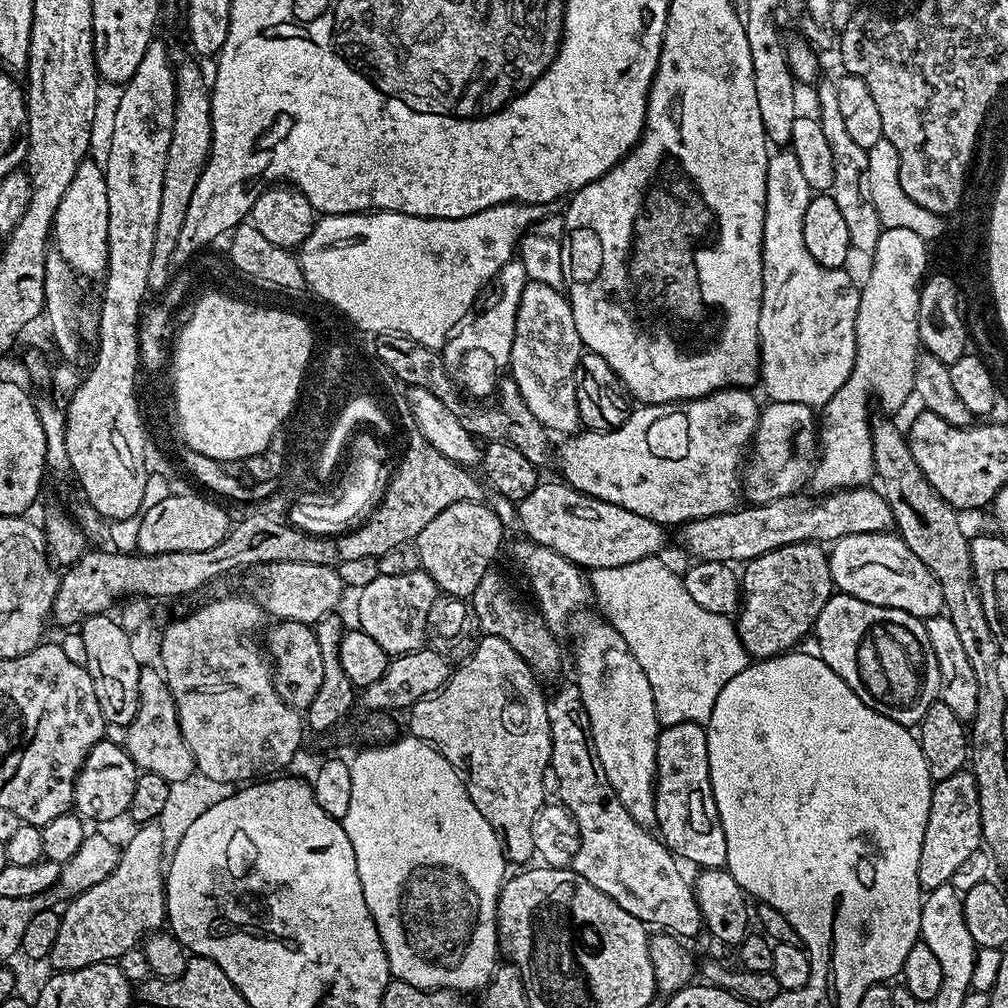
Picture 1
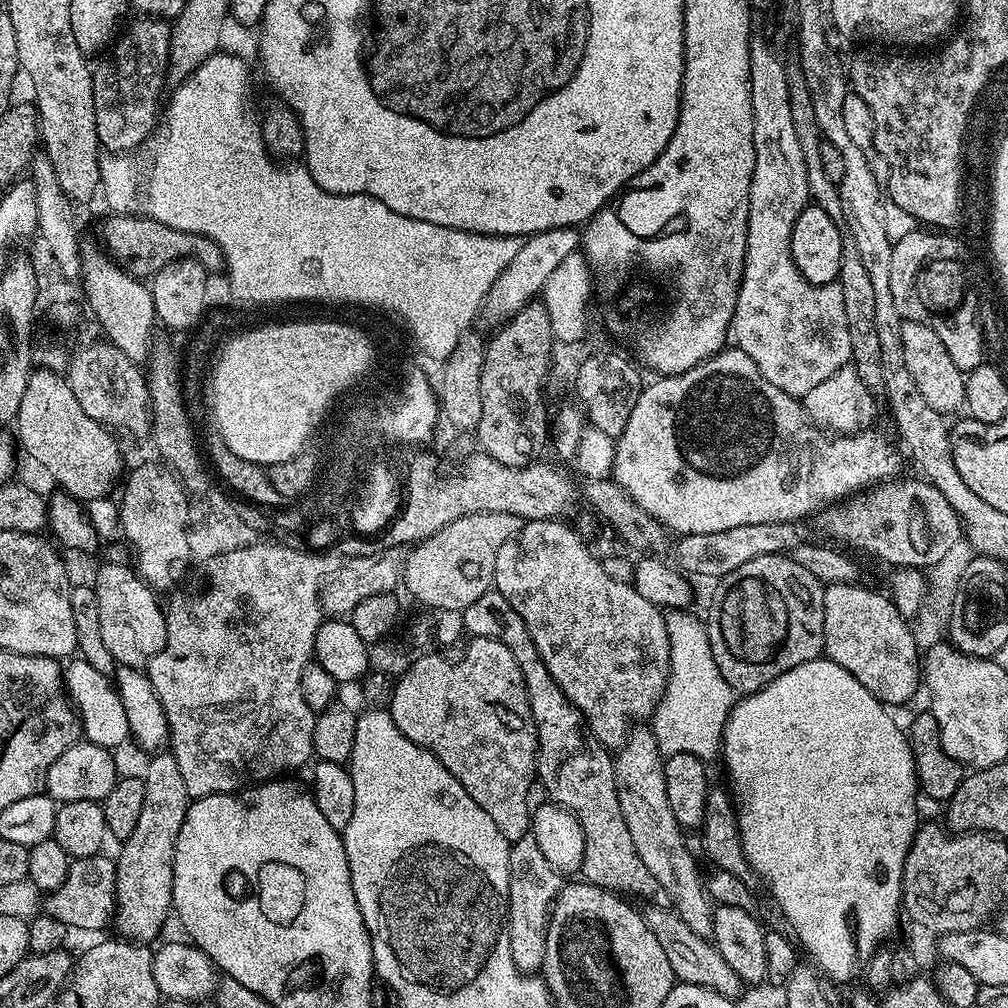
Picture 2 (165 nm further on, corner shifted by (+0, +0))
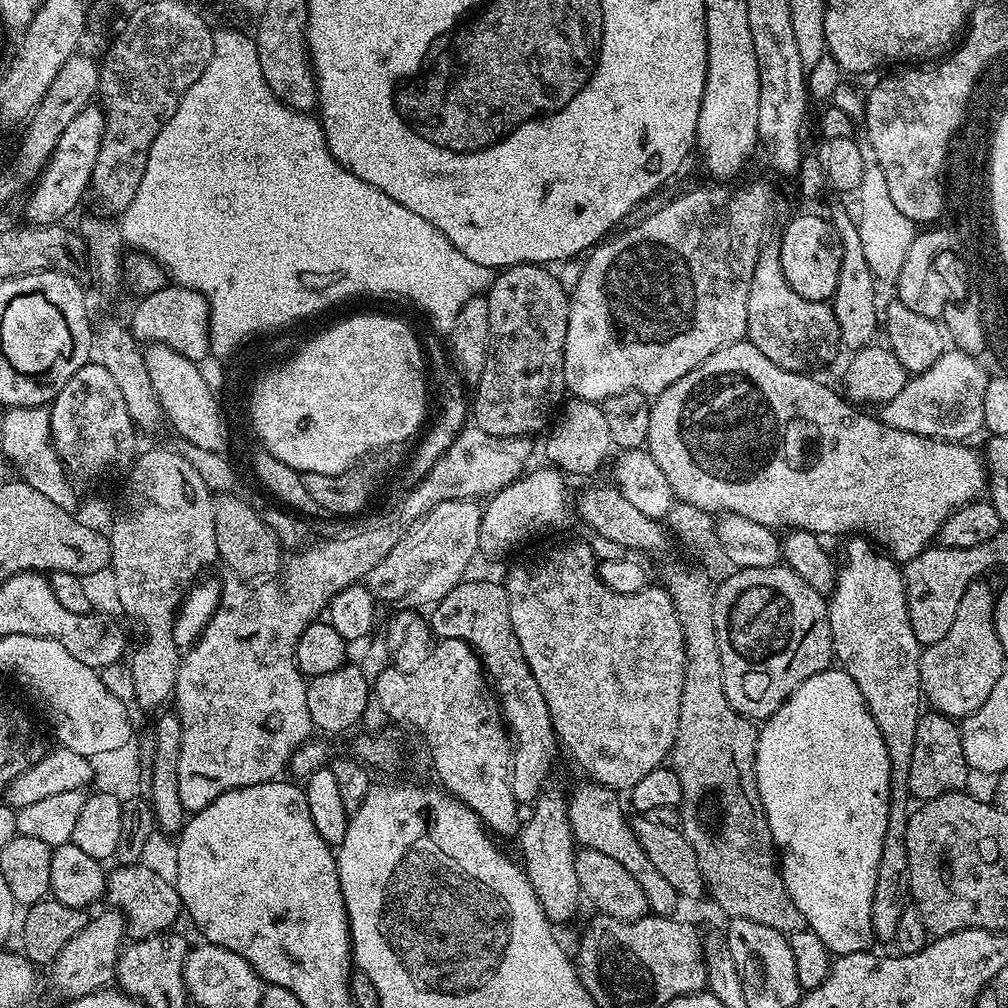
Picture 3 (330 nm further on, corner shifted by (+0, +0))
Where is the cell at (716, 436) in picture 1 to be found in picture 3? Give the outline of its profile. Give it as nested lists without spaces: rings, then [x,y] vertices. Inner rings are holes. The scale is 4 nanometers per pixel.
[[[746,338],[710,354],[706,362],[702,362],[690,374],[678,378],[674,386],[662,390],[659,396],[651,401],[650,434],[646,451],[652,455],[654,462],[658,462],[662,474],[672,487],[673,497],[690,506],[700,507],[711,514],[732,513],[750,519],[751,522],[761,523],[773,530],[795,530],[801,528],[807,532],[816,533],[817,537],[840,536],[843,532],[864,534],[869,532],[876,540],[881,540],[888,549],[887,555],[897,562],[907,562],[918,558],[918,554],[929,547],[939,537],[940,528],[946,518],[953,512],[979,500],[985,495],[986,485],[990,480],[990,472],[986,467],[986,460],[974,449],[968,448],[967,443],[950,440],[935,440],[929,436],[910,434],[906,430],[894,430],[894,426],[886,426],[875,415],[867,416],[867,411],[853,406],[839,391],[836,392],[828,384],[815,380],[812,374],[802,372],[787,372],[785,368],[774,366],[758,346],[754,346]]]

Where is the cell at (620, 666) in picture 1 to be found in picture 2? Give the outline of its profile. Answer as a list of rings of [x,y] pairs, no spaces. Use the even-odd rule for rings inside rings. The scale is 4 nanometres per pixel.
[[[644,726],[631,733],[624,747],[619,749],[614,756],[616,769],[616,789],[618,802],[622,806],[622,818],[626,818],[626,830],[630,830],[630,838],[634,842],[634,850],[638,850],[638,858],[642,858],[642,866],[654,874],[661,893],[668,896],[667,903],[673,912],[694,930],[694,934],[708,938],[712,935],[712,910],[713,901],[708,895],[705,877],[700,877],[700,868],[684,841],[685,829],[681,828],[678,818],[674,818],[674,810],[670,810],[670,798],[666,794],[666,778],[664,777],[665,755],[661,752],[658,742],[654,738],[651,727]]]

